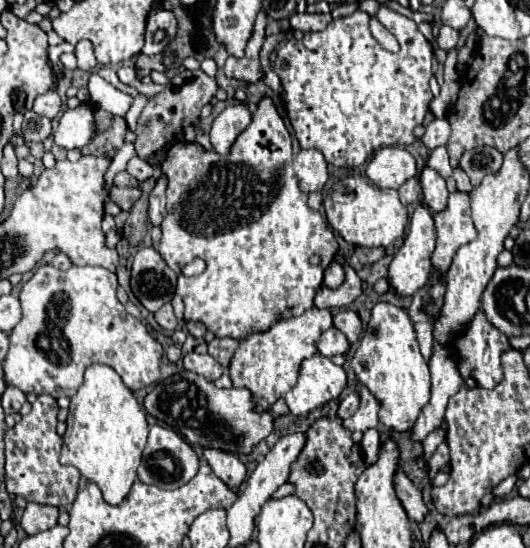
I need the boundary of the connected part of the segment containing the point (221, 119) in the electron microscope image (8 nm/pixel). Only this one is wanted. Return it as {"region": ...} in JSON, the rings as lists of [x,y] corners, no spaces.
{"region":[[[233,100],[227,104],[227,108],[215,116],[211,126],[211,144],[219,154],[227,154],[235,138],[249,126],[251,122],[251,110],[245,102]]]}

